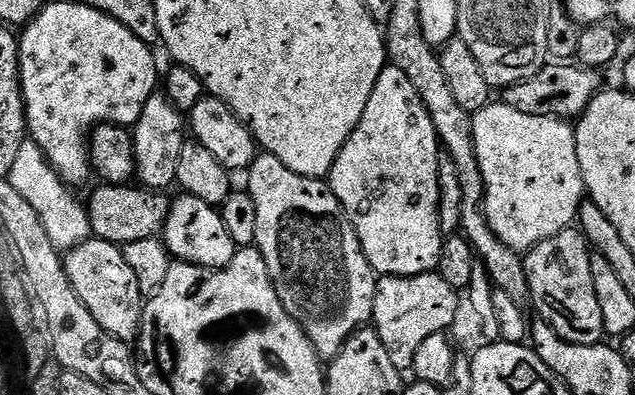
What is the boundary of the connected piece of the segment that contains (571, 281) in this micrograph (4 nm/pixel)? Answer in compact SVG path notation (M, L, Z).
M571 229L556 233L556 237L542 241L524 255L526 280L530 290L529 302L534 303L535 309L538 310L537 318L547 323L564 341L572 341L576 345L596 345L603 342L606 335L604 317L600 313L600 301L596 301L596 285L592 285L591 254L592 248L586 242L586 236L581 230Z

